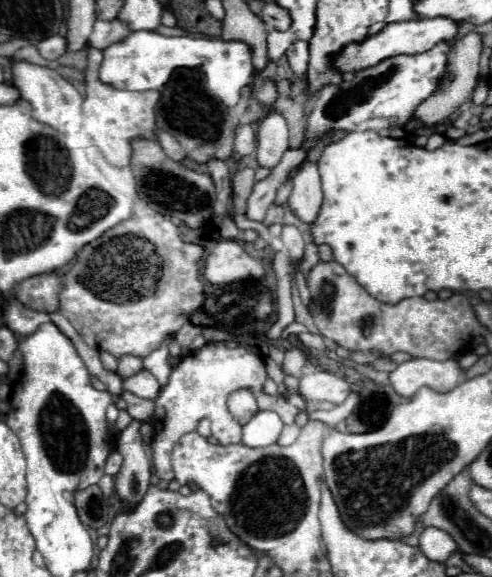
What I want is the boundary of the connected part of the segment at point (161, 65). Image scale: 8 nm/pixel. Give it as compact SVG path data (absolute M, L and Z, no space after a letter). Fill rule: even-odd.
M133 31L123 41L109 45L103 51L103 63L99 71L99 79L115 89L129 89L129 91L149 91L149 89L163 89L165 83L171 79L171 73L179 67L185 69L199 69L205 75L207 91L221 99L225 107L235 107L241 99L241 89L253 89L253 97L269 111L275 109L275 99L279 91L273 79L261 79L253 67L251 49L243 41L223 41L223 39L207 39L207 37L165 37L155 31Z

